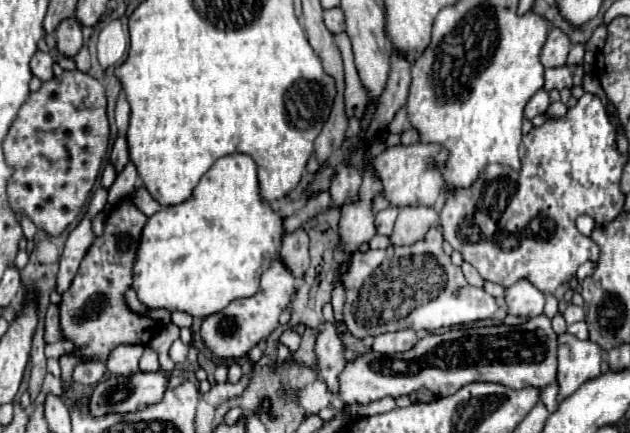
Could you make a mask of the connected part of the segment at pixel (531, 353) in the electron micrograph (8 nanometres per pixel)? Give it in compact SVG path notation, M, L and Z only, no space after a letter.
M537 315L523 325L493 325L493 327L461 327L441 335L427 335L411 351L381 355L369 351L347 363L339 375L339 397L351 403L371 403L387 395L399 397L427 387L437 397L447 397L475 381L501 383L511 389L537 387L543 389L555 383L557 373L557 335L551 329L551 319Z

